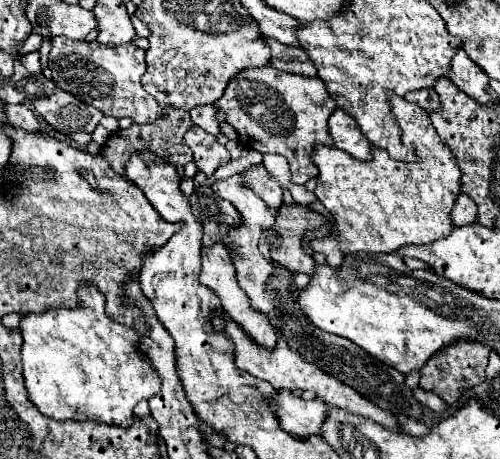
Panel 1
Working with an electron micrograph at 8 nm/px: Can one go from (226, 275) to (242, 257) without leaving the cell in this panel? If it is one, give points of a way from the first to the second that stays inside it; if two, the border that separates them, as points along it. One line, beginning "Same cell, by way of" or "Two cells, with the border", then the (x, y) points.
Two cells, with the border (227, 245), (242, 290), (248, 295), (252, 306), (268, 316), (272, 326), (277, 327)

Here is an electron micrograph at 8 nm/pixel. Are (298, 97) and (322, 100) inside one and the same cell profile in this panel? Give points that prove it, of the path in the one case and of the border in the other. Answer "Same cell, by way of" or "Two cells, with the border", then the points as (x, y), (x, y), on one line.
Same cell, by way of (303, 85)

